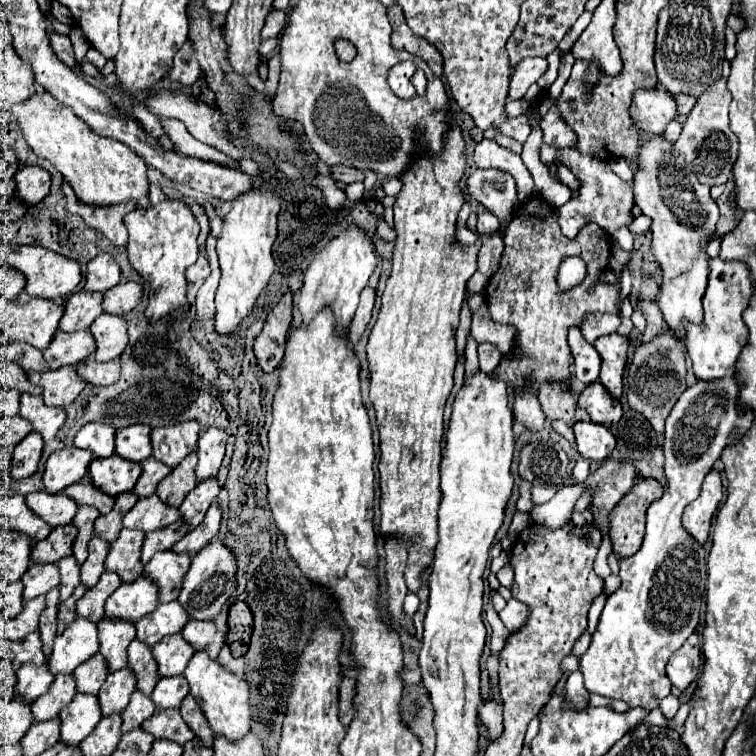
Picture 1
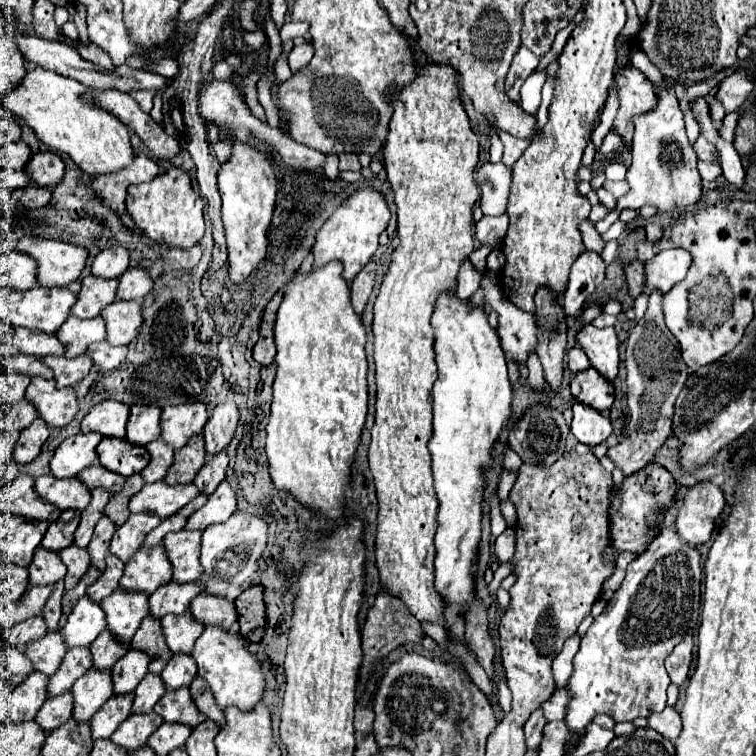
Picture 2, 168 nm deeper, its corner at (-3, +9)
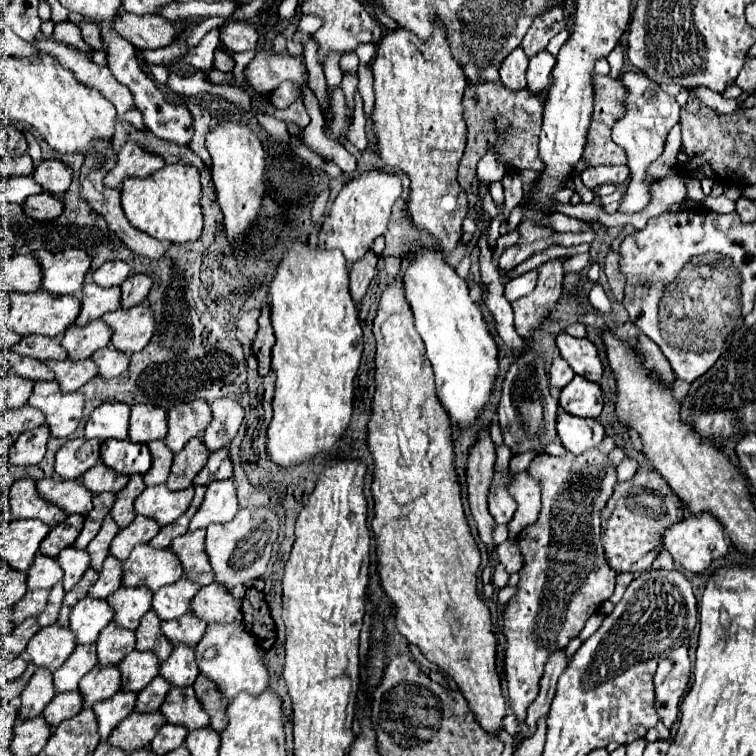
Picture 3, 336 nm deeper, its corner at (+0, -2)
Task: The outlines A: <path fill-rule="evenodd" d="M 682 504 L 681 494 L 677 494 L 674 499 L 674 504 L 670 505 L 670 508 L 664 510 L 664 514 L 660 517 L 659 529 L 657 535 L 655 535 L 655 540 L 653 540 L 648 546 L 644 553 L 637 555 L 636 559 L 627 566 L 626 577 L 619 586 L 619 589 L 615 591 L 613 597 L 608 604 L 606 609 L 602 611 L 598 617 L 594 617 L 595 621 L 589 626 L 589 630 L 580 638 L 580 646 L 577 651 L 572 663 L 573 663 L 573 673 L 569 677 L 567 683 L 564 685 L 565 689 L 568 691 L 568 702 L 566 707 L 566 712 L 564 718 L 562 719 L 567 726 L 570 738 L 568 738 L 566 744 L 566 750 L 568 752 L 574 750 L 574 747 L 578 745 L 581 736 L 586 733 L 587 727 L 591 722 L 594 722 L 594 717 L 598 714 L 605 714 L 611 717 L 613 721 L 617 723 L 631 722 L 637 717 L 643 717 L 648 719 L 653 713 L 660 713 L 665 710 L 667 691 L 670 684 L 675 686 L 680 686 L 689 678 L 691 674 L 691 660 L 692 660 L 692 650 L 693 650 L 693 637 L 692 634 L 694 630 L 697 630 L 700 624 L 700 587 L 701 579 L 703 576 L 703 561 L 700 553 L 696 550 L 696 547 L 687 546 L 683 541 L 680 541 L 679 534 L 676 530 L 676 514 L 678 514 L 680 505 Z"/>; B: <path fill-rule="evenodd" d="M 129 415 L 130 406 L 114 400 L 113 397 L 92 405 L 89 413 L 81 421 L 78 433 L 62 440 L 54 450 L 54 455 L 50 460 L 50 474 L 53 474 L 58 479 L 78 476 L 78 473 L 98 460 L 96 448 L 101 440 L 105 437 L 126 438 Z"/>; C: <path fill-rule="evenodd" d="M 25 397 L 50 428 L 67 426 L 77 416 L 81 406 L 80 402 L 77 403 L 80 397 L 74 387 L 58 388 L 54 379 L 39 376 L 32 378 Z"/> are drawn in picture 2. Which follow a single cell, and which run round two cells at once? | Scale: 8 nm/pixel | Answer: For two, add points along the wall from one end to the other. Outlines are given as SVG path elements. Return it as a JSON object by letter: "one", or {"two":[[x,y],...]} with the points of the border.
{"A":{"two":[[691,634],[689,633],[664,659],[665,670],[671,683]]},"B":{"two":[[79,431],[97,432],[103,438]]},"C":"one"}

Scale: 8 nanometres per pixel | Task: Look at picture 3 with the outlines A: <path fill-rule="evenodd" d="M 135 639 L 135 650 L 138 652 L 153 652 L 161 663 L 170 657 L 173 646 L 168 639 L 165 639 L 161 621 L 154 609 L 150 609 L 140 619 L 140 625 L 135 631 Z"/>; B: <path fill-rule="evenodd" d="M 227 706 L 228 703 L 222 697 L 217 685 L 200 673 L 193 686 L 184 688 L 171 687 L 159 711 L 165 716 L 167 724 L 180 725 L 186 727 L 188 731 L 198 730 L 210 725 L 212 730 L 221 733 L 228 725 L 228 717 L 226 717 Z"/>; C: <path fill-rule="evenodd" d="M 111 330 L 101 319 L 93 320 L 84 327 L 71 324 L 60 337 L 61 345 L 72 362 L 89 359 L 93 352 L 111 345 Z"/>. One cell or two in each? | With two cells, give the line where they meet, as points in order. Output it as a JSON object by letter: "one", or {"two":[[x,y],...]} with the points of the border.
{"A":"one","B":{"two":[[193,686],[195,698],[207,715],[209,724]]},"C":"one"}

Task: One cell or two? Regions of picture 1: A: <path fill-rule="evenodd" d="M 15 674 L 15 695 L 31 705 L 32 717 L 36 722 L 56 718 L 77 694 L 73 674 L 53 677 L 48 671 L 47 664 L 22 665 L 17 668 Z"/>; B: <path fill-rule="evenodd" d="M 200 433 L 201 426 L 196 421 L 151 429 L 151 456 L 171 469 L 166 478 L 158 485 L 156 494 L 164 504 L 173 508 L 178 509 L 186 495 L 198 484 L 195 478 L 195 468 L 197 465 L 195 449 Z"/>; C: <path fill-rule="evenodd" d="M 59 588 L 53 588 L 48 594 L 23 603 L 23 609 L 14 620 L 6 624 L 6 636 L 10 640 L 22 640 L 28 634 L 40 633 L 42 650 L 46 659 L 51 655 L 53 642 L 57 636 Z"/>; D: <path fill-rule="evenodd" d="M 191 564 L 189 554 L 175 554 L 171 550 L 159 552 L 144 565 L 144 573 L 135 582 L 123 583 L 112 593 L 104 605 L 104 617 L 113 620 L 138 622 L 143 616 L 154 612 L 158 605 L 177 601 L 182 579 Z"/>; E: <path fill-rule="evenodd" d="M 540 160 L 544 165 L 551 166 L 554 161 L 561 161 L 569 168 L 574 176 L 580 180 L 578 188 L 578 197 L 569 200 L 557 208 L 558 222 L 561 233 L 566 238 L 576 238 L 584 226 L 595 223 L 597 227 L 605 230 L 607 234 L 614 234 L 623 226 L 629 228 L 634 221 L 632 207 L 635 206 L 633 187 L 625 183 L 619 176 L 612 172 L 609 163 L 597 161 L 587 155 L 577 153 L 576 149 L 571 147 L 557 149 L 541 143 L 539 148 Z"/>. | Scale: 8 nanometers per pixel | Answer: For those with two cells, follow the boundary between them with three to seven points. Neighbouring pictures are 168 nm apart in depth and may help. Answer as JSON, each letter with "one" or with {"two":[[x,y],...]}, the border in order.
{"A":{"two":[[55,677],[45,692],[31,705]]},"B":{"two":[[194,453],[188,454],[177,465],[170,468]]},"C":{"two":[[45,595],[44,607],[38,618],[37,630]]},"D":{"two":[[143,574],[156,586],[156,600],[159,604]]},"E":"one"}

